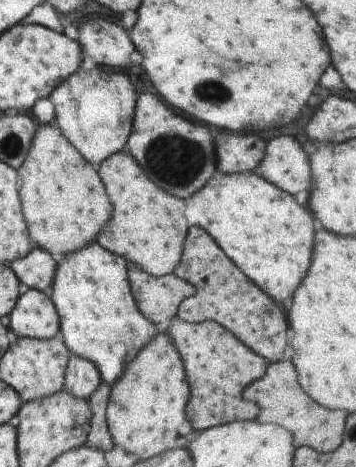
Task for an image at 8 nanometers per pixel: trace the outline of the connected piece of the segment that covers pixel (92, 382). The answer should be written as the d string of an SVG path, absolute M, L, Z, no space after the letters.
M70 355L63 383L63 388L70 392L70 395L88 401L101 382L100 373L92 361Z

